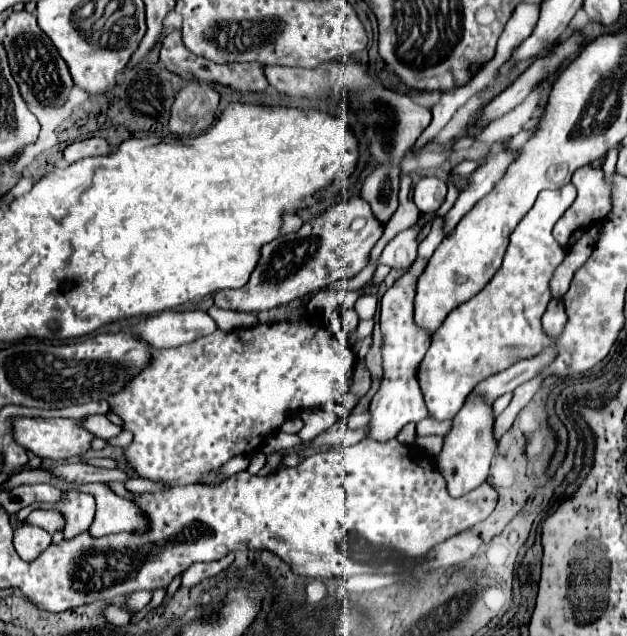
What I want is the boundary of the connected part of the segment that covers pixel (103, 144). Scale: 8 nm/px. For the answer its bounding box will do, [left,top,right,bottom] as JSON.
[63,137,111,163]

